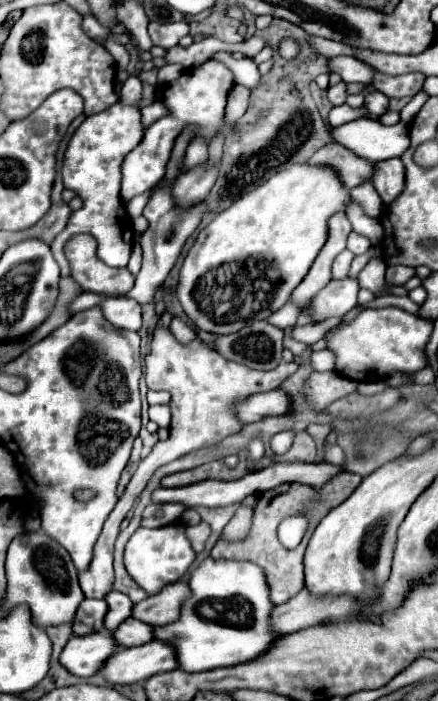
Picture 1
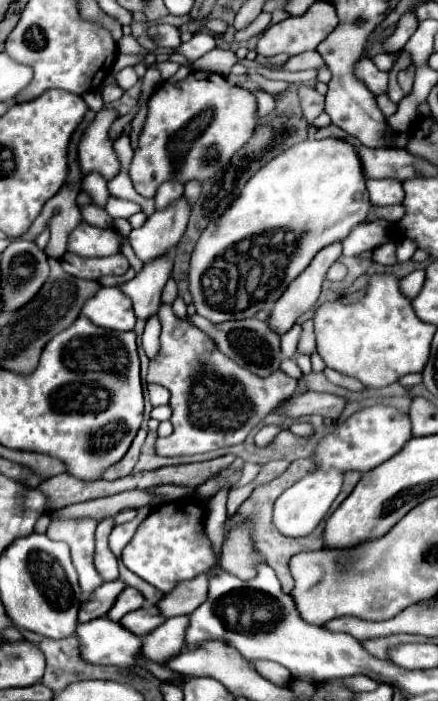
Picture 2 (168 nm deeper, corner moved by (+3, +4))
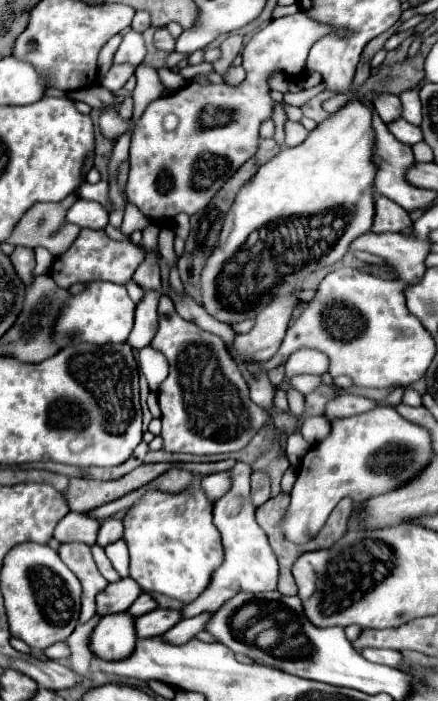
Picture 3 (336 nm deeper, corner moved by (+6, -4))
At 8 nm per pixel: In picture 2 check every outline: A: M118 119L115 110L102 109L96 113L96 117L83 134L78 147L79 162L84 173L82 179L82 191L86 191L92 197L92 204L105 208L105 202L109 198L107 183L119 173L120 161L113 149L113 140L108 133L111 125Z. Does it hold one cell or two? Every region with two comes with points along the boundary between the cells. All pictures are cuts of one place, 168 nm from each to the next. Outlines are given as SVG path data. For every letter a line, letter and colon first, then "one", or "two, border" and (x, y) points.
A: two, border (84, 175), (88, 172), (97, 171), (107, 182)

